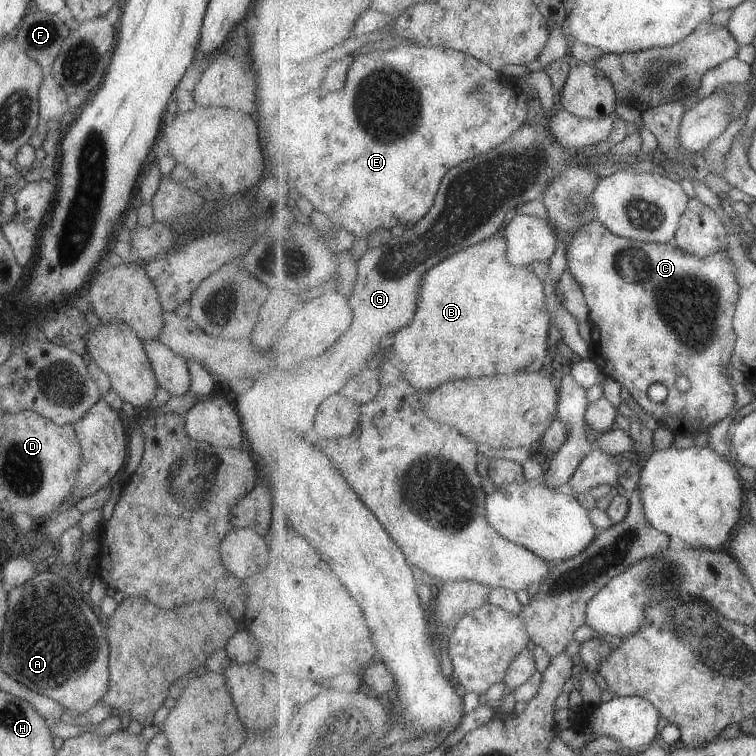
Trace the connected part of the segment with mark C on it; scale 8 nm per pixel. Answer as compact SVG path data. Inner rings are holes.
M597 218L589 222L589 224L583 224L577 232L571 235L571 240L567 241L565 245L563 245L563 248L565 248L565 256L567 256L567 270L579 280L579 284L582 284L583 294L585 294L585 300L587 300L590 308L589 322L591 323L591 337L588 340L588 344L583 347L583 350L587 353L589 358L593 359L593 362L596 362L596 365L602 370L605 376L615 379L624 386L630 392L632 398L647 414L653 419L656 419L657 422L670 428L671 432L673 432L676 437L680 435L692 437L695 432L699 432L699 430L706 432L717 422L721 422L721 420L725 420L727 416L734 414L735 410L737 410L737 396L735 396L735 388L733 388L734 380L731 376L731 370L732 356L733 352L735 352L738 337L734 329L734 318L740 295L742 294L742 288L739 284L737 268L735 268L735 264L729 260L728 250L717 252L717 254L713 254L713 256L709 256L709 258L697 258L697 256L693 256L691 252L685 252L685 250L675 248L675 246L671 246L671 244L647 244L647 242L637 242L619 236L611 232L611 230ZM681 376L685 376L685 378L689 380L689 390L680 391L675 385L675 380ZM657 382L664 385L668 390L666 399L661 403L653 402L653 400L647 396L649 386Z

